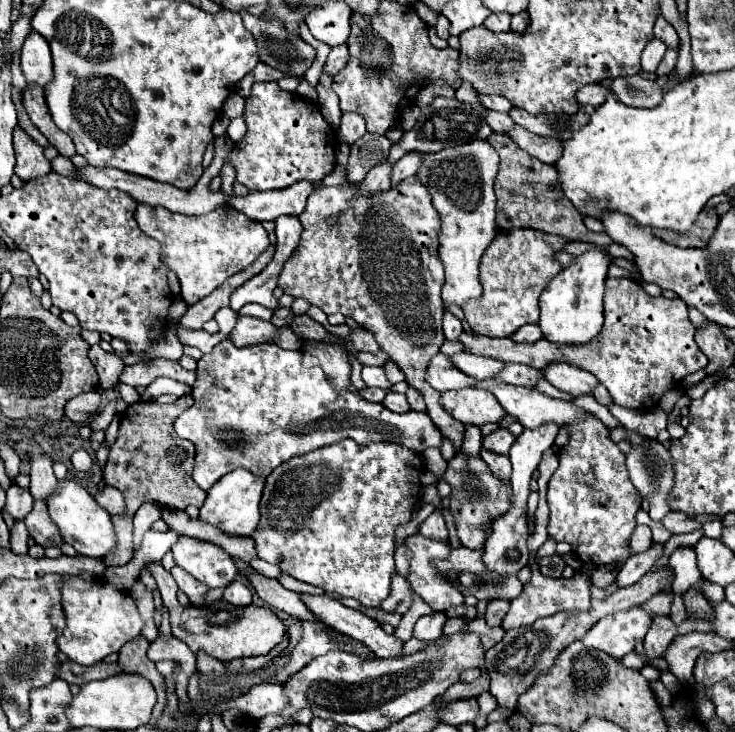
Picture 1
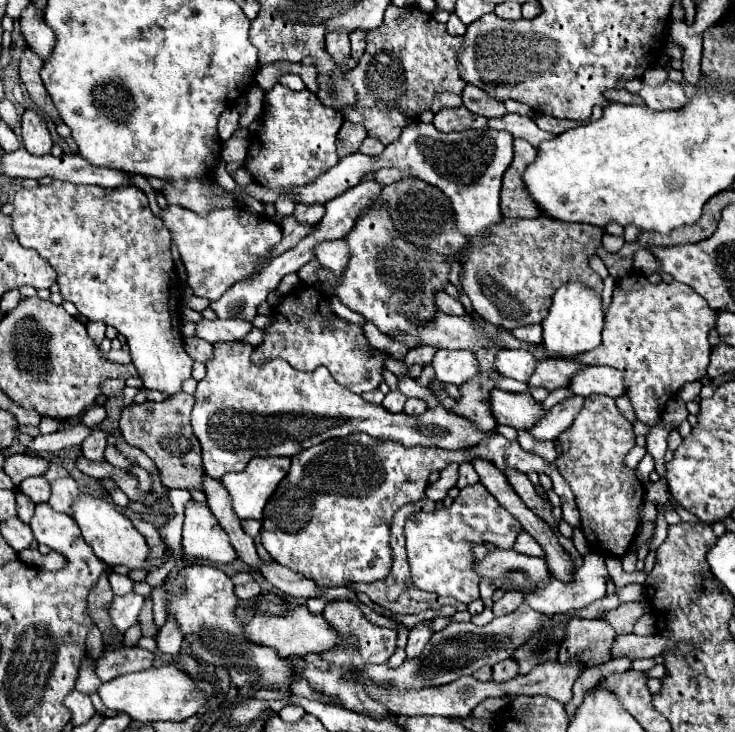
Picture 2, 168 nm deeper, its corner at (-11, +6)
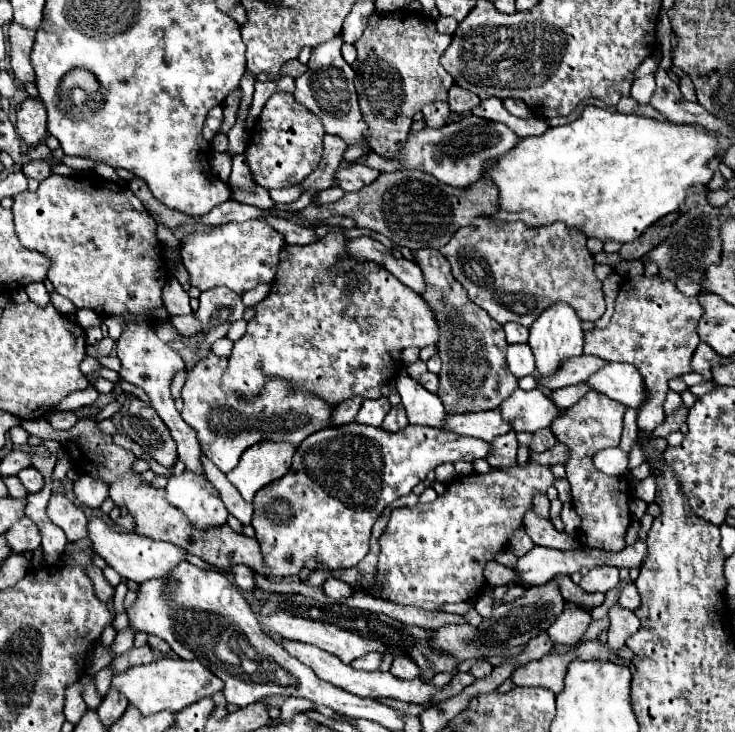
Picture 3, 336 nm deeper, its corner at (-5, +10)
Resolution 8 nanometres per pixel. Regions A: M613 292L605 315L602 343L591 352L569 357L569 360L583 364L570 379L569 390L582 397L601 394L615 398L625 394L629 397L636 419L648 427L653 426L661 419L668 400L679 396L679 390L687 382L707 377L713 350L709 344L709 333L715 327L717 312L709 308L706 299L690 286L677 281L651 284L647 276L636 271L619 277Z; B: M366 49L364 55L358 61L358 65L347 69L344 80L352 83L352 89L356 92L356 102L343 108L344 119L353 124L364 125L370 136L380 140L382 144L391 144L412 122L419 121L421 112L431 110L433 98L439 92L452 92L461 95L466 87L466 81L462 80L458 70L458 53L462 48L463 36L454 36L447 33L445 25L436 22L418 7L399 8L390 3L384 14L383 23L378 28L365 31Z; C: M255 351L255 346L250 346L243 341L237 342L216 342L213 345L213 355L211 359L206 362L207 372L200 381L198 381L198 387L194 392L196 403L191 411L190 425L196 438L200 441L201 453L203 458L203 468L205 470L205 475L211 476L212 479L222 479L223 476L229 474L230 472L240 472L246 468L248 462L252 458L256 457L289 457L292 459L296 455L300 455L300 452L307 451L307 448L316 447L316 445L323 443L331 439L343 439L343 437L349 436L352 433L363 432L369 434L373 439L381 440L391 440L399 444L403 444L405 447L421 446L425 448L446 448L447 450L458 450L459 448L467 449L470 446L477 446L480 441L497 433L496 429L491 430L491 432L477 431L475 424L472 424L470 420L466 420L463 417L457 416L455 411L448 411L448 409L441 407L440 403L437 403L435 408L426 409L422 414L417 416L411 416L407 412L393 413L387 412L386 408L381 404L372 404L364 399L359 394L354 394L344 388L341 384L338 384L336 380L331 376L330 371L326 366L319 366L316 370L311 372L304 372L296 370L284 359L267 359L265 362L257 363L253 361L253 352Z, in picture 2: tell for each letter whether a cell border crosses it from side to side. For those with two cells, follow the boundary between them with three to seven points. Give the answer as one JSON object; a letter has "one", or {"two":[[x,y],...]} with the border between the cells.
{"A":{"two":[[583,366],[585,364],[604,364],[613,367],[622,376],[625,393]]},"B":"one","C":"one"}

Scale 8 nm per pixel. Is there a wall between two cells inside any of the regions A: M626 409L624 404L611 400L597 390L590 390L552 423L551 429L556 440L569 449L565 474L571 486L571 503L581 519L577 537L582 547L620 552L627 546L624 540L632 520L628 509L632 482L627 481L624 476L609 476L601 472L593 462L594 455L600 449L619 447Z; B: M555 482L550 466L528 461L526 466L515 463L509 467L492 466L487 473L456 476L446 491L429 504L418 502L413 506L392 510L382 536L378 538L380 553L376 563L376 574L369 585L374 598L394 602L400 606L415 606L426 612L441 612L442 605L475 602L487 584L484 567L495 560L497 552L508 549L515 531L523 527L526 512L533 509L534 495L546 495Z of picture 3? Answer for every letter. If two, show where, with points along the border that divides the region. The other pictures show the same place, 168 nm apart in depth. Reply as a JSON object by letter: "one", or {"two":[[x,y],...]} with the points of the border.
{"A":"one","B":"one"}

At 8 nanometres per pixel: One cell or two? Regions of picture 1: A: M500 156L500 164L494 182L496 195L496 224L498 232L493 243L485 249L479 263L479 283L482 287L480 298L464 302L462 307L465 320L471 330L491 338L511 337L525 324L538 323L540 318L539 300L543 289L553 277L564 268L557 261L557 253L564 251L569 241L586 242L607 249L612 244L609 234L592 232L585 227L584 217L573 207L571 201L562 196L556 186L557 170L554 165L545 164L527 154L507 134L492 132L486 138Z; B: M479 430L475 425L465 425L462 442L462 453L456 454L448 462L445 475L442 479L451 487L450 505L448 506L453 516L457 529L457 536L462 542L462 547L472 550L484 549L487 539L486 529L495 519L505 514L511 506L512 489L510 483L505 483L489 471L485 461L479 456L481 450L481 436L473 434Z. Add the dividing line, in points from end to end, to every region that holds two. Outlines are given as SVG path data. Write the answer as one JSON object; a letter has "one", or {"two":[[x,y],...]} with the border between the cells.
{"A":{"two":[[498,231],[517,227],[530,227],[548,233],[556,233],[569,240]]},"B":"one"}

